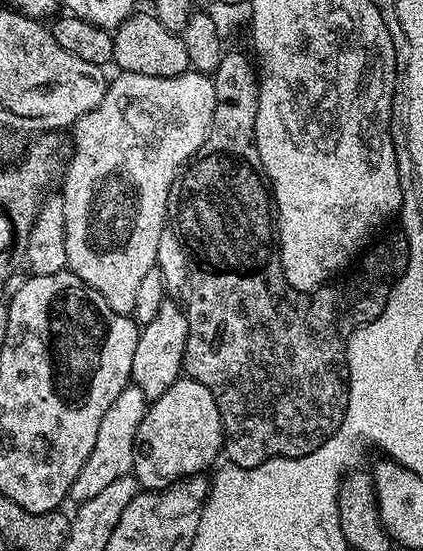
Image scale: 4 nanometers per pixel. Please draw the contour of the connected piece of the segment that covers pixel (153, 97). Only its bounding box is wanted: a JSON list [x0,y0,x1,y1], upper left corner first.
[59,72,215,315]

